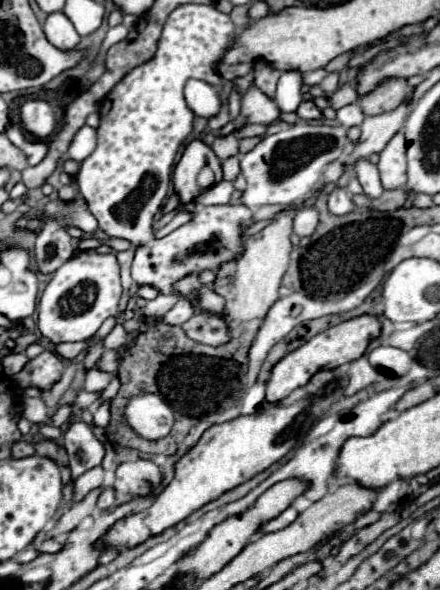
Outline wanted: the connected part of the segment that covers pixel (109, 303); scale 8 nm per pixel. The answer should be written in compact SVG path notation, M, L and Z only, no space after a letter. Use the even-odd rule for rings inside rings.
M94 249L80 251L68 259L46 285L38 303L38 327L52 343L62 341L86 341L100 325L118 313L118 301L122 297L120 265L116 255L102 255Z

